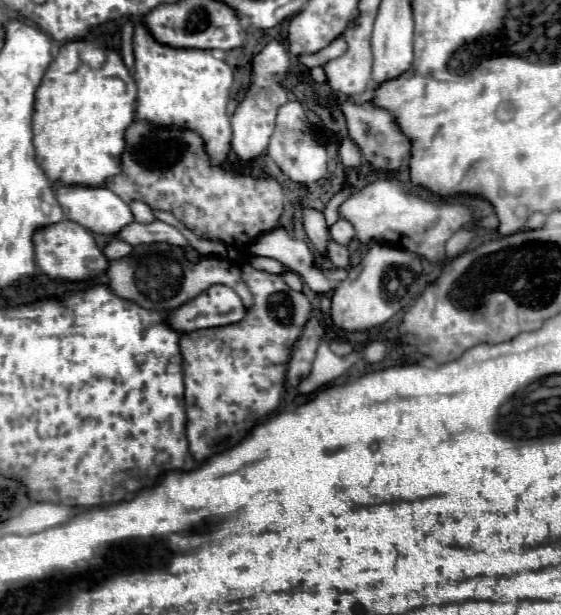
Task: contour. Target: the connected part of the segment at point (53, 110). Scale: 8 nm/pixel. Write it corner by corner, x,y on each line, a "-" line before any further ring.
77,40
61,46
59,56
51,62
37,88
37,102
33,114
35,132
35,152
37,162
45,170
47,178
65,186
103,186
109,176
121,170
121,150
125,150
125,130
133,122
133,102
137,96
137,86
129,70
125,68
121,54
115,50
95,48
91,42

